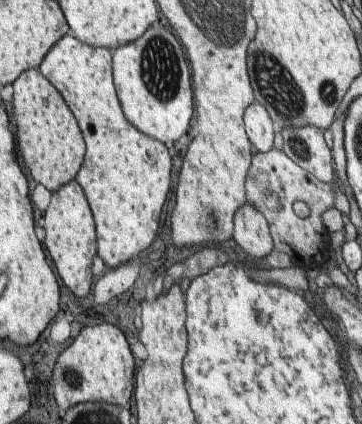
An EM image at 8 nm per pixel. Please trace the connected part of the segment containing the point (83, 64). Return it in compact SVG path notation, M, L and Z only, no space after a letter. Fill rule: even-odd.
M70 33L65 34L57 43L55 51L43 58L38 70L60 91L71 107L86 140L86 157L78 171L77 182L85 191L92 207L97 224L97 255L108 265L117 268L136 261L139 254L146 250L157 237L159 213L171 191L171 155L159 140L140 132L121 111L118 91L113 85L113 53L107 48L94 48L84 44Z

